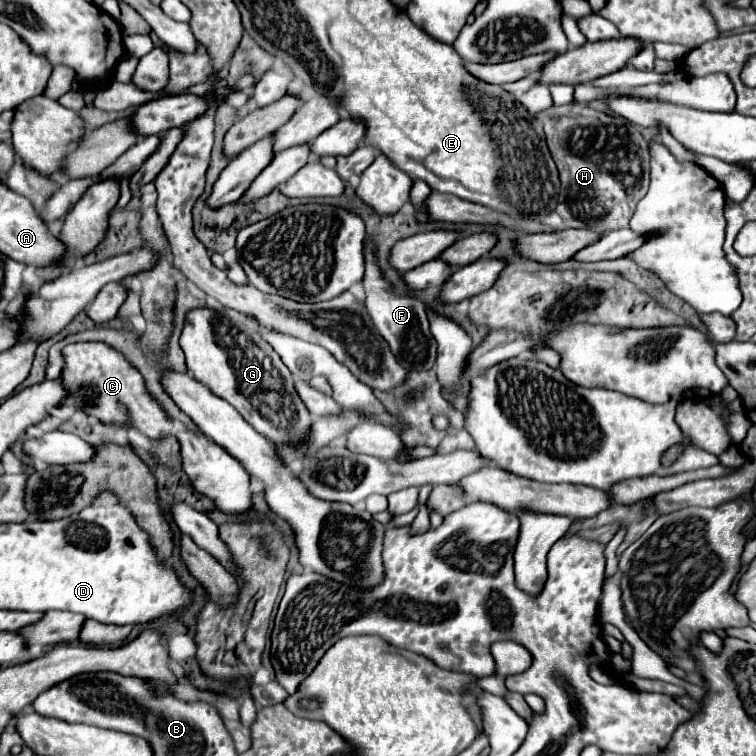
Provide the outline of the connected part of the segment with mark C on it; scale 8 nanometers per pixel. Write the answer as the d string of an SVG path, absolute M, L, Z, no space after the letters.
M79 342L63 348L65 370L63 382L69 390L65 404L81 408L89 416L101 418L105 424L129 424L149 438L161 438L173 432L173 420L165 416L161 406L147 394L143 376L123 358L121 352L103 342Z

